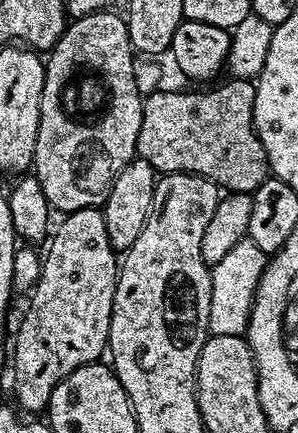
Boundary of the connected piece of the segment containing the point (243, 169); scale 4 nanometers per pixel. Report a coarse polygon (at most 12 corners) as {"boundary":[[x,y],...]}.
{"boundary":[[255,85],[158,89],[137,154],[252,194],[271,176]]}

